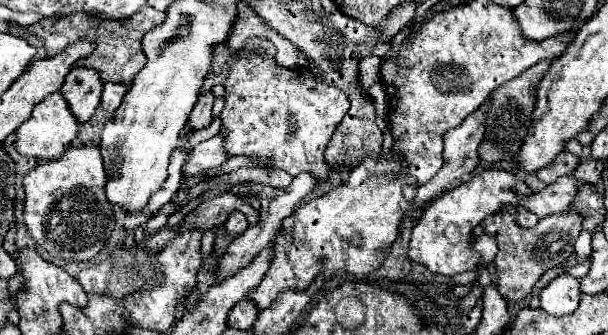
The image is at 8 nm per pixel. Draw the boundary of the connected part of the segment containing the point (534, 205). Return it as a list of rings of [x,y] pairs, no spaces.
[[[574,175],[560,177],[556,183],[546,185],[542,191],[524,199],[522,205],[526,205],[526,209],[536,213],[538,217],[564,213],[570,209],[570,203],[572,203],[576,191],[578,191],[578,181]]]

